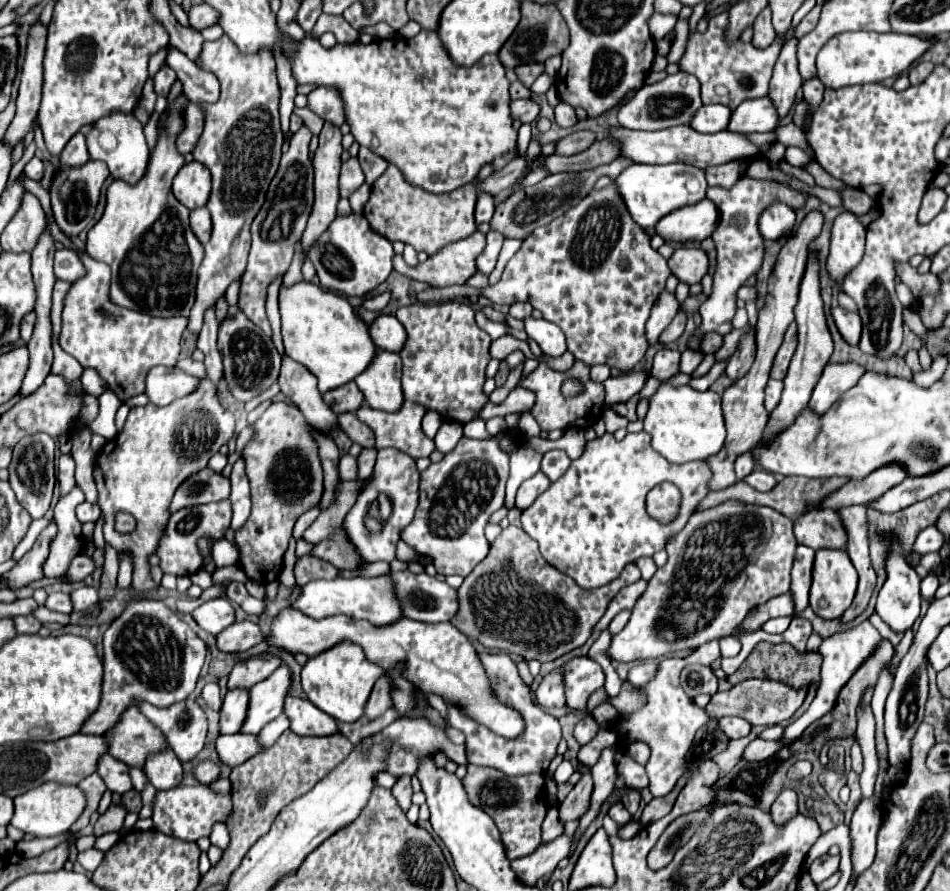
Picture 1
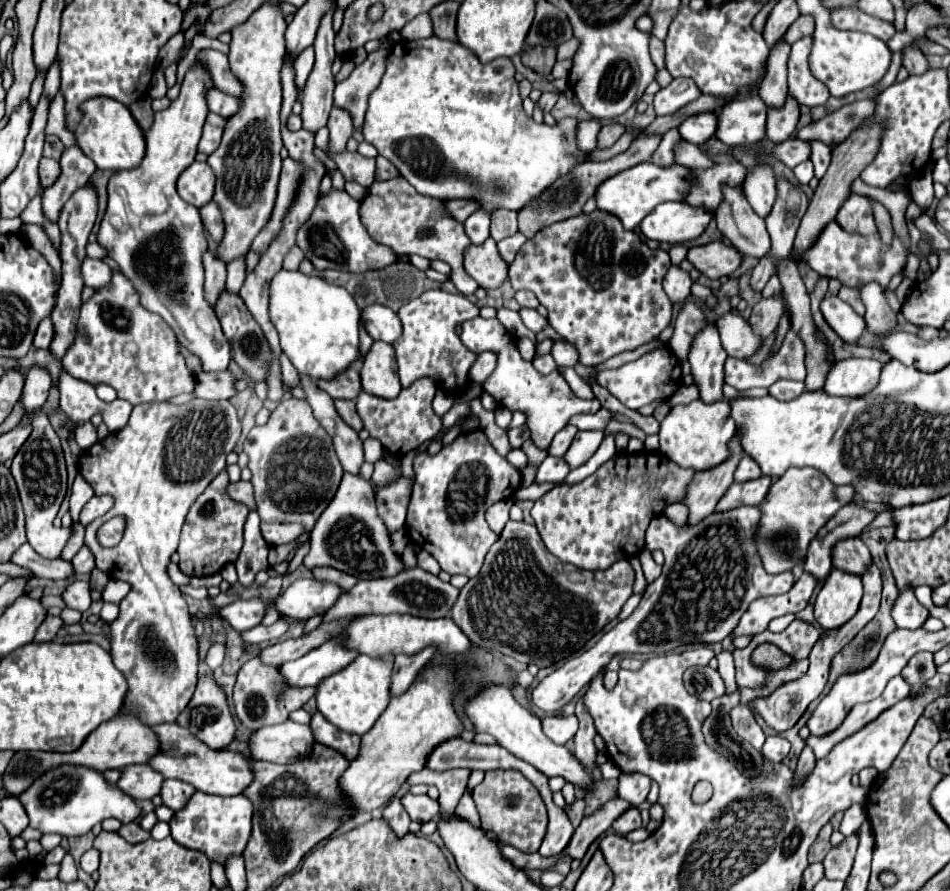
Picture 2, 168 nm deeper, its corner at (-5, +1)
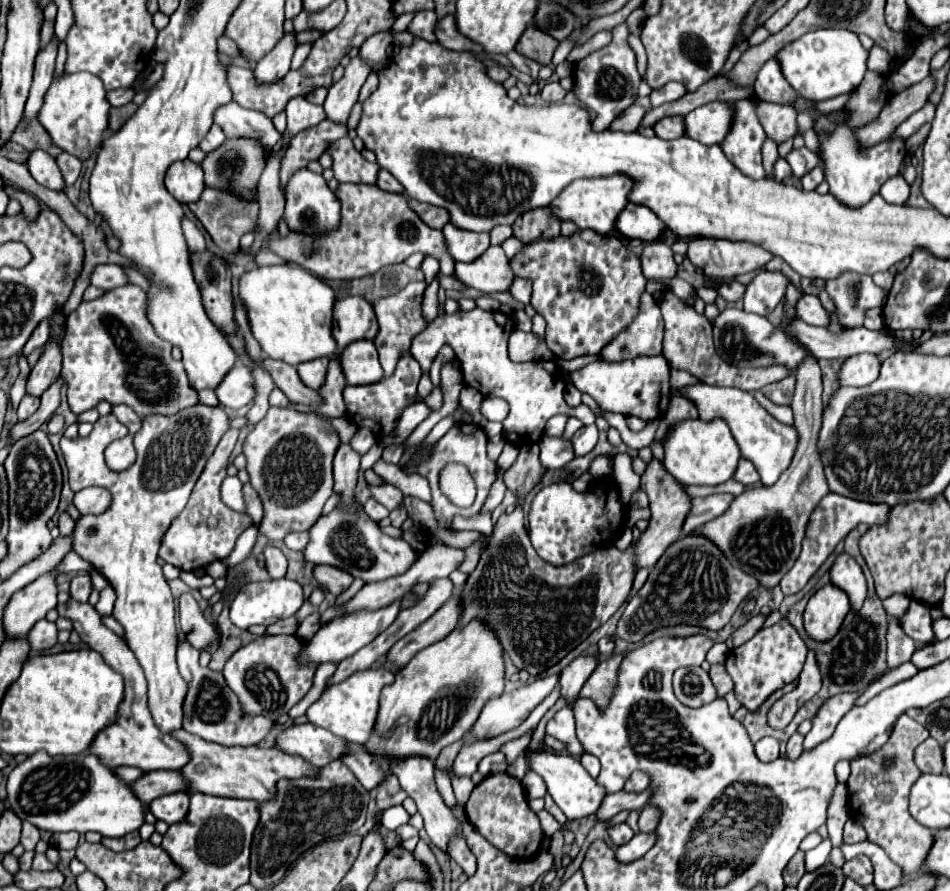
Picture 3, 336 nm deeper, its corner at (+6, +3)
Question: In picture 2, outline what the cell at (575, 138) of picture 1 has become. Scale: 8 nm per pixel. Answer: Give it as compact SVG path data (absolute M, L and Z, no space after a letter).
M609 123L609 125L603 125L599 135L597 135L597 149L607 149L611 147L621 135L623 135L623 127L619 123Z

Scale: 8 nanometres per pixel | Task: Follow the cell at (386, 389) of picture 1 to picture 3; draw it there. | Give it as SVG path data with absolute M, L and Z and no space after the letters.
M368 339L352 341L346 349L336 353L336 357L340 357L340 367L348 385L368 385L384 377L376 347Z

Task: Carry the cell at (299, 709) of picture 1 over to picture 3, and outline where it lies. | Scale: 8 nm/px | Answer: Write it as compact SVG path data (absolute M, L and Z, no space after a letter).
M352 745L350 755L344 757L342 763L346 763L352 769L352 773L358 777L358 781L362 783L362 787L368 789L368 791L376 789L384 781L384 777L386 777L384 769L380 765L376 765L374 757L370 757L362 749L362 745Z

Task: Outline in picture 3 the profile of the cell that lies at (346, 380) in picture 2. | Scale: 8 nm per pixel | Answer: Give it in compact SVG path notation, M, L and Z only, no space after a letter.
M320 357L316 361L306 361L304 365L298 365L298 377L302 379L302 383L310 389L318 389L324 383L324 375L326 375L326 367L328 367L328 357Z

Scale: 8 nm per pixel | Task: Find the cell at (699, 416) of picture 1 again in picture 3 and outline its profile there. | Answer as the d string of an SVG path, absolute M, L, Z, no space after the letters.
M694 419L676 425L666 435L664 453L666 471L676 477L676 481L686 485L720 485L734 477L734 471L742 457L728 425L722 419L714 419L710 423Z

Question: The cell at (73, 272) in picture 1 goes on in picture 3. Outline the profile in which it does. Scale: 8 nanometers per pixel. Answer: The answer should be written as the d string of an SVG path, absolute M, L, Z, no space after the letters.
M98 265L92 273L92 285L100 289L116 289L120 285L128 285L128 273L118 265Z

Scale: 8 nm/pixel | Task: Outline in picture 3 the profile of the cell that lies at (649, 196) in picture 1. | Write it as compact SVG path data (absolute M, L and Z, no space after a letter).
M612 175L600 179L580 179L568 185L552 203L550 211L558 221L572 221L578 229L592 229L600 235L608 235L614 229L614 221L618 213L628 205L628 189L632 189L632 181L626 175Z

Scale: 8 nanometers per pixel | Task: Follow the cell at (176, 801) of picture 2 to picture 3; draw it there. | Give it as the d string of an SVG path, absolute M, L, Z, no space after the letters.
M172 793L172 795L164 795L158 797L156 801L150 803L150 811L154 813L156 819L174 825L186 819L188 815L188 805L190 805L190 797L186 793Z

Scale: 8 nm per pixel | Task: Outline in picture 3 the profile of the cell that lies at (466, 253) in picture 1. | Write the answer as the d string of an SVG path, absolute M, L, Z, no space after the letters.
M490 247L472 263L456 263L456 277L486 295L508 291L516 279L502 247Z

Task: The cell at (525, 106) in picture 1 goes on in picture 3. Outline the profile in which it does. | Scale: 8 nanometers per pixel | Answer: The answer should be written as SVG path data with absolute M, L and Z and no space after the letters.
M550 81L550 83L546 83L546 87L540 91L540 95L542 95L542 99L546 101L546 103L556 103L556 101L562 101L564 97L566 97L566 89L558 83L558 81Z

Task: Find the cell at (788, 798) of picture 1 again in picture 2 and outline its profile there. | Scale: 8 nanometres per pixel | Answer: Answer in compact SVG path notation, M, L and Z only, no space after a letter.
M805 747L805 749L801 751L801 755L799 755L799 763L797 763L795 777L793 777L793 787L799 787L799 785L805 781L807 773L811 773L811 771L813 771L815 763L817 763L817 759L815 759L813 751L811 751L809 747Z

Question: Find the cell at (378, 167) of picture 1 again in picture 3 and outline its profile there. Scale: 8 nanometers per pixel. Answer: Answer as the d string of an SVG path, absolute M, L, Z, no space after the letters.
M380 169L380 173L378 173L378 183L376 183L380 189L384 189L384 191L392 191L392 193L404 193L404 187L392 177L392 173L388 173L388 171L384 171L384 169Z

